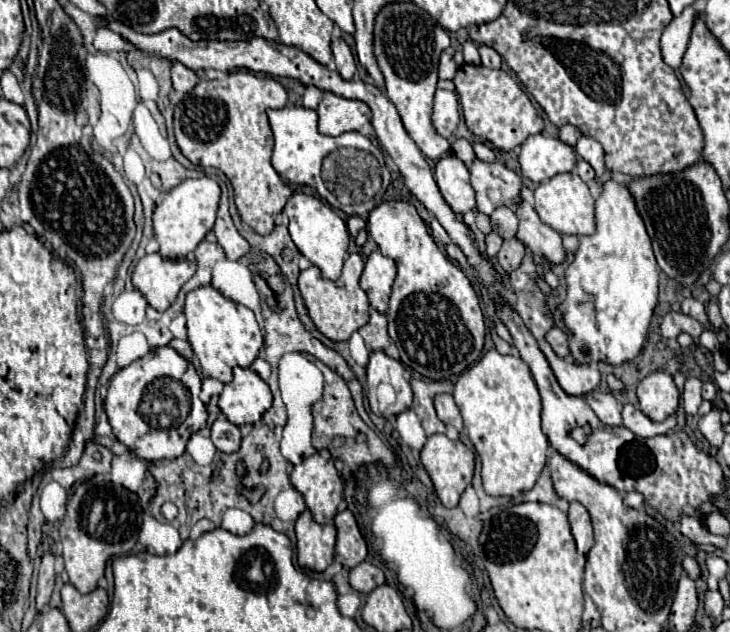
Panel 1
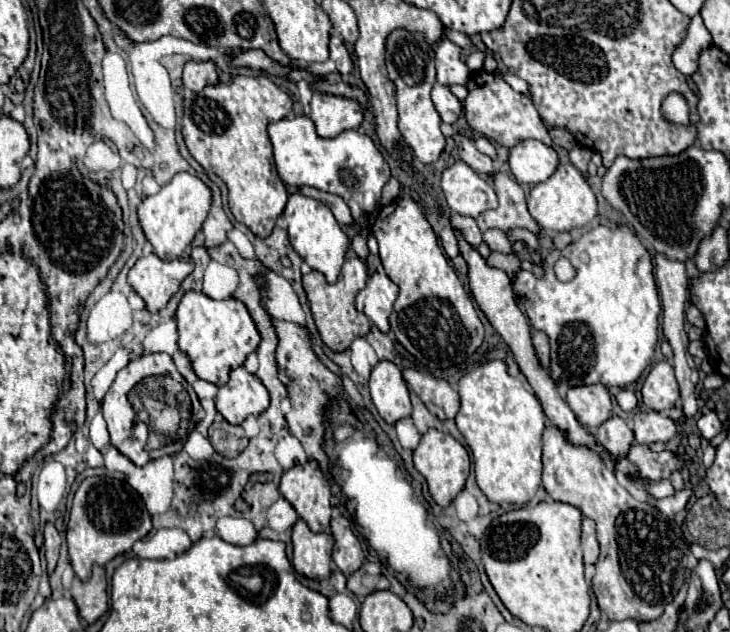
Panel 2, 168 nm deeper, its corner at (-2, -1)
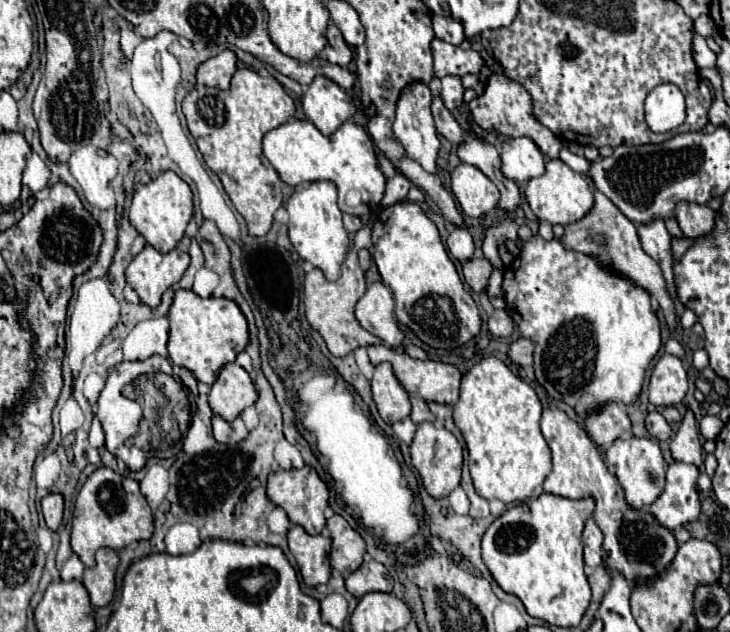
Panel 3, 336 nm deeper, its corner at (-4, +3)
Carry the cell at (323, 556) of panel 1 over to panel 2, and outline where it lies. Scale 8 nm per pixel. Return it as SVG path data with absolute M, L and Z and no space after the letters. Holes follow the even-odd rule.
M303 520L293 526L293 568L305 578L327 578L331 574L331 550L333 536L315 534L307 528Z

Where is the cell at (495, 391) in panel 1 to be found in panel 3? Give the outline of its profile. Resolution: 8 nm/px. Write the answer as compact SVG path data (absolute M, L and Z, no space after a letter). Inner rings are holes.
M495 356L483 358L463 376L461 398L453 406L453 420L465 438L469 450L471 478L477 492L483 498L487 500L499 498L505 504L511 504L511 502L525 502L543 493L543 483L547 474L551 472L551 452L539 430L541 402L535 390L529 384L525 384L517 374L513 374L507 364L503 364Z

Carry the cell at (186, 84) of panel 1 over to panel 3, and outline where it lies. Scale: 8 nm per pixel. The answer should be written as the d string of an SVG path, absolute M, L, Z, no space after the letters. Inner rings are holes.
M223 50L221 54L205 60L197 66L197 84L205 84L211 88L229 88L229 78L235 72L237 56L231 50Z

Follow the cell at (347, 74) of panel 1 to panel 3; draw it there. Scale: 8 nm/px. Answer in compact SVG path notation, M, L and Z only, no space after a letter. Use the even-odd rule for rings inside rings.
M329 22L329 28L327 28L327 46L325 46L323 54L331 64L339 64L341 68L347 68L347 64L353 58L351 48L343 40L341 30L333 22Z

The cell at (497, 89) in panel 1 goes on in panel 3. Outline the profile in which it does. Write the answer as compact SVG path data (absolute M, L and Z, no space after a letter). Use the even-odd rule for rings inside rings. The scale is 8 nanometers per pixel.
M491 74L487 78L485 92L469 102L469 110L471 110L473 120L483 130L489 130L489 132L495 132L495 134L501 134L501 136L509 136L509 138L529 136L541 148L541 152L547 158L557 158L559 156L561 140L533 116L531 94L519 82L507 78L505 74Z

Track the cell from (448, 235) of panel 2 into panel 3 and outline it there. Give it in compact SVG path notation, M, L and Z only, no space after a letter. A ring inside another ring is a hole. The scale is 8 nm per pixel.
M455 226L447 236L447 248L459 262L465 262L465 260L469 260L473 256L475 242L473 242L473 236L469 234L467 228Z

